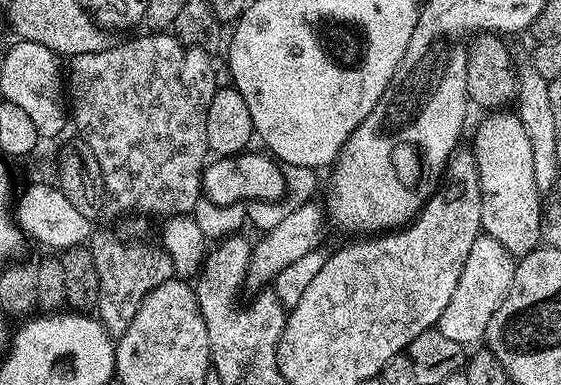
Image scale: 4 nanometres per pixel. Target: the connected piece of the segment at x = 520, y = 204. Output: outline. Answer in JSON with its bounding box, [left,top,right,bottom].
[473,112,543,256]

